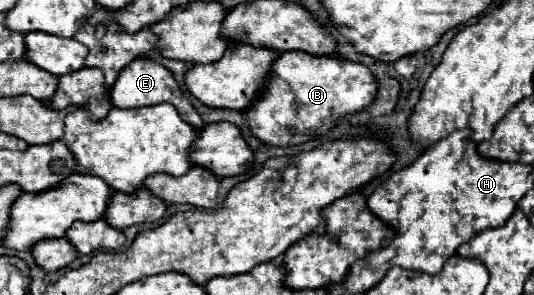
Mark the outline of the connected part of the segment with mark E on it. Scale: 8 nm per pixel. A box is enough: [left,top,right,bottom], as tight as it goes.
[110,59,204,131]

